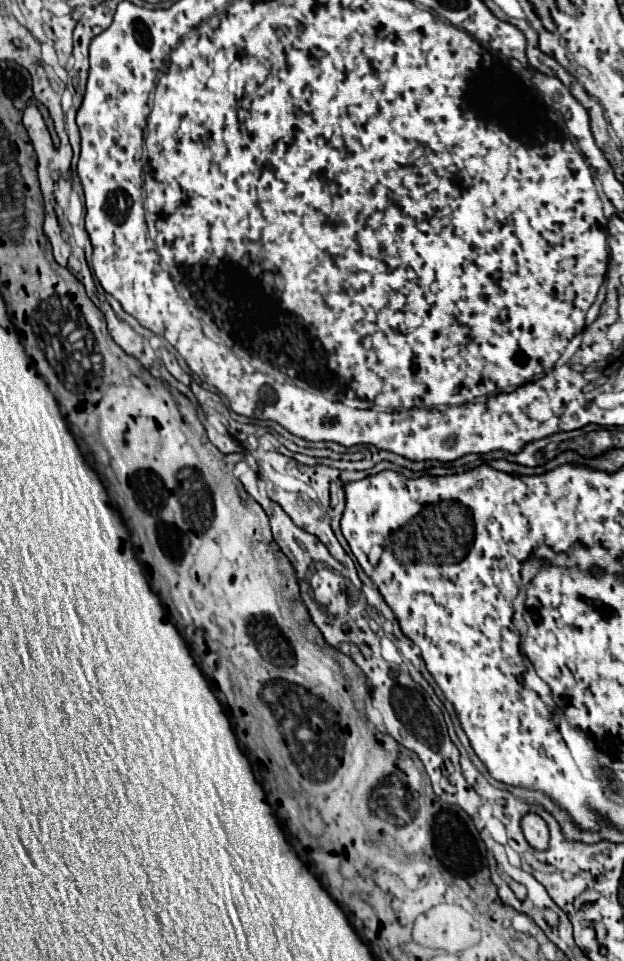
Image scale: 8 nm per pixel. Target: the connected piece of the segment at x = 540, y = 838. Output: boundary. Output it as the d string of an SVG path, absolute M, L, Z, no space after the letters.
M527 814L521 820L521 826L523 826L523 834L525 834L527 842L535 850L547 850L547 846L549 846L549 830L547 830L547 824L537 814Z

